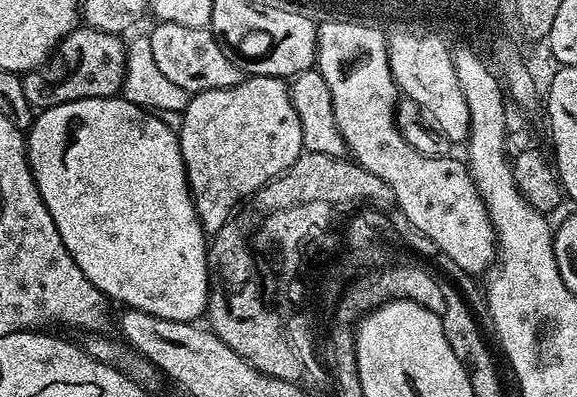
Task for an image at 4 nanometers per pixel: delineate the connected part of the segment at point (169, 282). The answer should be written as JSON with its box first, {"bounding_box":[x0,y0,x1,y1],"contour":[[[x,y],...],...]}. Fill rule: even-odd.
{"bounding_box":[25,96,212,322],"contour":[[[118,96],[64,102],[60,106],[41,109],[35,115],[34,123],[25,133],[26,157],[30,163],[30,172],[40,190],[40,198],[44,198],[44,206],[48,206],[48,214],[52,214],[52,222],[56,222],[56,230],[60,230],[60,238],[68,254],[74,259],[76,266],[84,270],[92,286],[96,286],[111,301],[119,300],[126,308],[135,308],[152,314],[156,318],[168,318],[176,322],[194,322],[205,313],[212,295],[212,287],[210,288],[212,273],[206,263],[208,236],[202,230],[202,223],[198,220],[194,209],[194,199],[190,196],[184,160],[178,145],[178,133],[173,127],[170,129],[161,119],[163,119],[161,115]]]}

